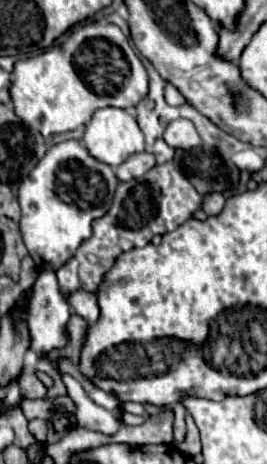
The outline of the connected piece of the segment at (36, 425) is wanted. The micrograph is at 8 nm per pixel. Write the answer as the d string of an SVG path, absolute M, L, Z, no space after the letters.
M39 418L29 420L29 422L27 422L27 428L29 428L29 432L31 432L39 442L43 442L43 440L47 438L47 422L45 422L45 420L39 420Z

